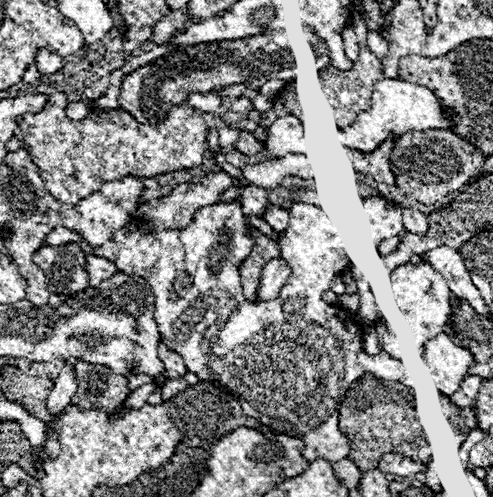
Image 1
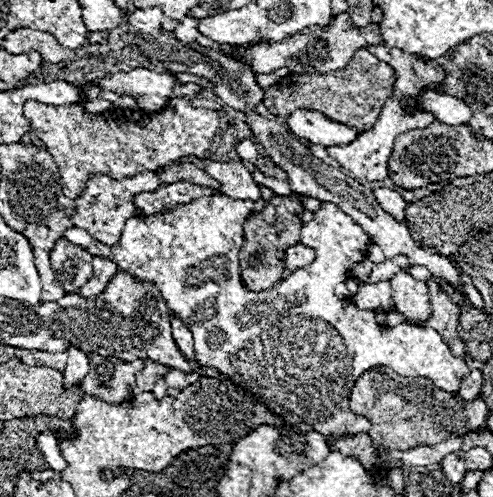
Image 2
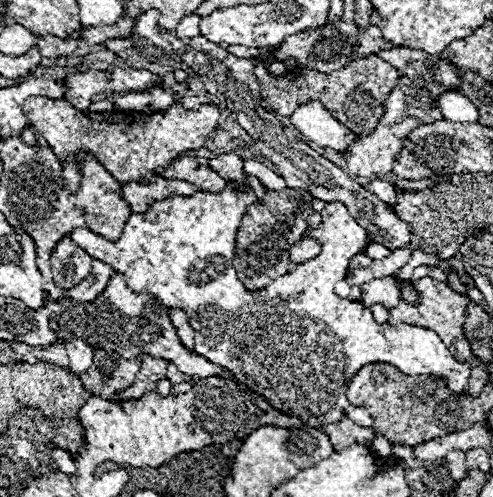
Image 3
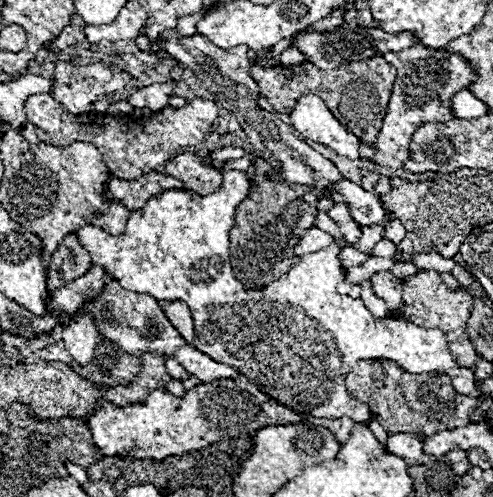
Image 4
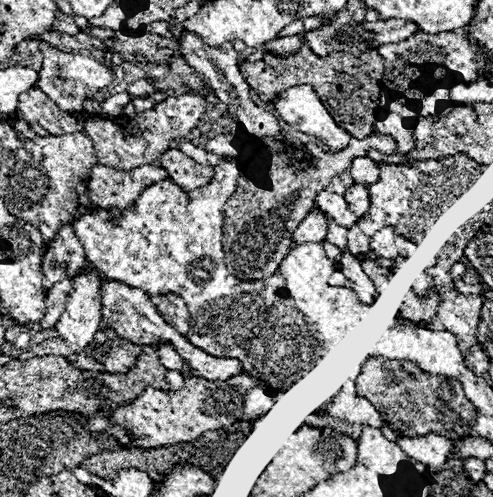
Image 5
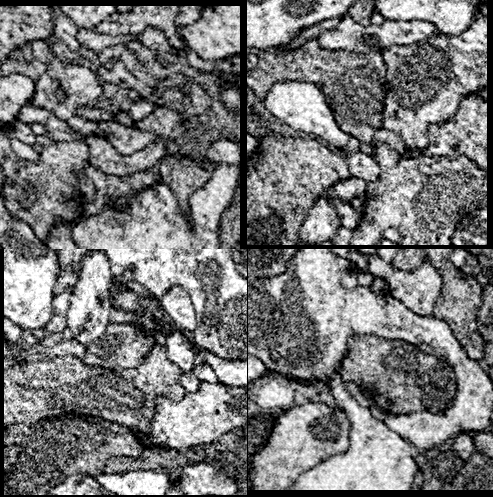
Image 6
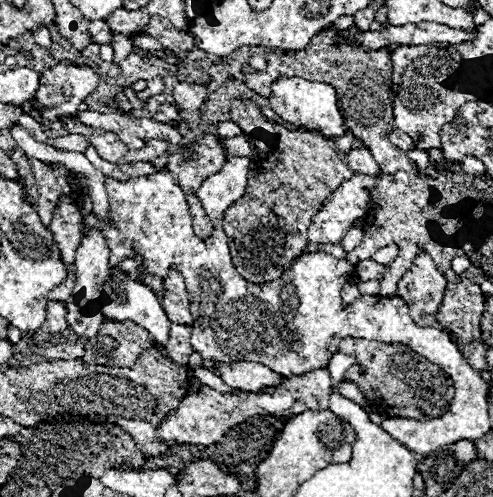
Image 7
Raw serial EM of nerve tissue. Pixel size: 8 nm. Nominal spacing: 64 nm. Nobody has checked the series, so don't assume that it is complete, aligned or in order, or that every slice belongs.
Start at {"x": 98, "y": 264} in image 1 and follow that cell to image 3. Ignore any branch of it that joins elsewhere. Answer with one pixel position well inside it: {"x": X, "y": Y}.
{"x": 95, "y": 285}

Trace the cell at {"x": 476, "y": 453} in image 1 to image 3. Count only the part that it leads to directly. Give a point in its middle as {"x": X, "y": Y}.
{"x": 478, "y": 459}

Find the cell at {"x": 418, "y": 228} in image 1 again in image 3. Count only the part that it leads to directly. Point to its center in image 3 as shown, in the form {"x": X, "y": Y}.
{"x": 387, "y": 193}

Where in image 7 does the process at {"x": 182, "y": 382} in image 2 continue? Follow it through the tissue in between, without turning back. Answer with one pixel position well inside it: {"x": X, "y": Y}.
{"x": 179, "y": 348}

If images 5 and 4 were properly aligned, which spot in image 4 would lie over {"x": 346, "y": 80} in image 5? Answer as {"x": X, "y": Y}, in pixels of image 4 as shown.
{"x": 355, "y": 87}

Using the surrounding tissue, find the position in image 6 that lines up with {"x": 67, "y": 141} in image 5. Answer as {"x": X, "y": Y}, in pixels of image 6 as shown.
{"x": 67, "y": 151}

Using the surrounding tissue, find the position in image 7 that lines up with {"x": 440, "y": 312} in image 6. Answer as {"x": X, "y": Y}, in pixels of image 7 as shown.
{"x": 439, "y": 320}

